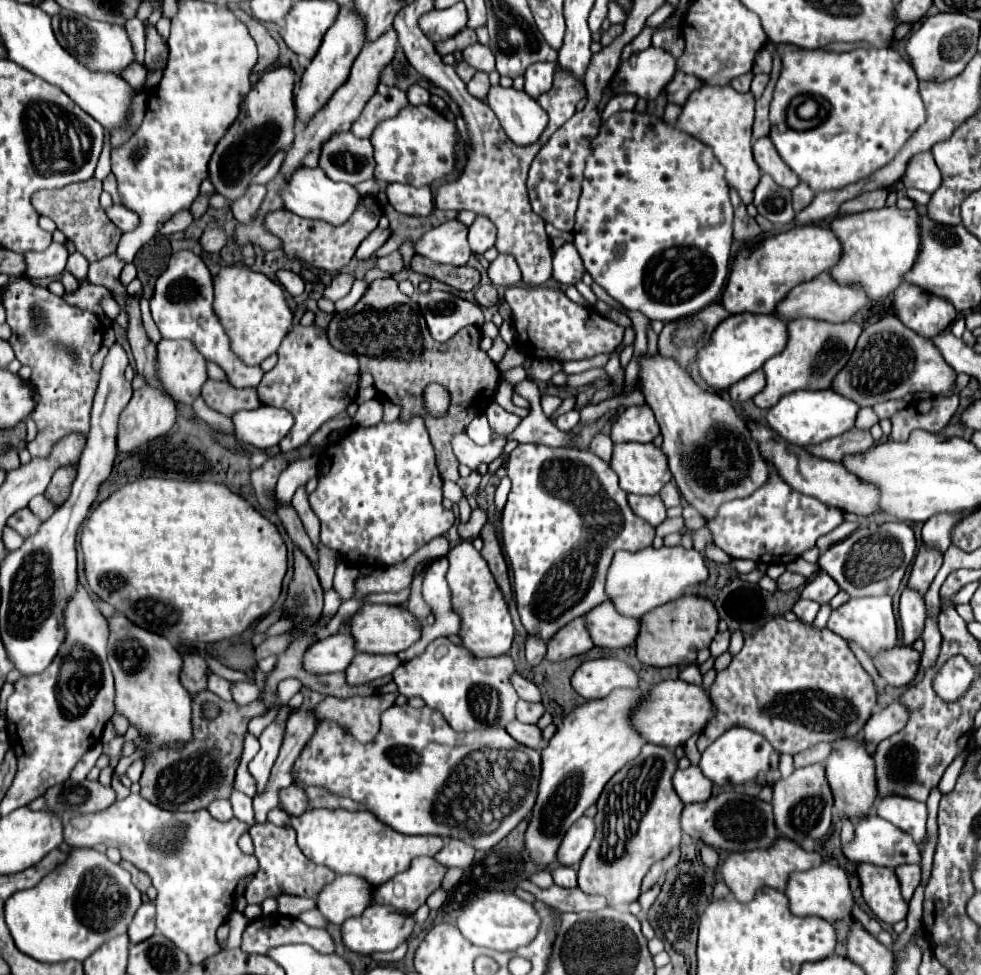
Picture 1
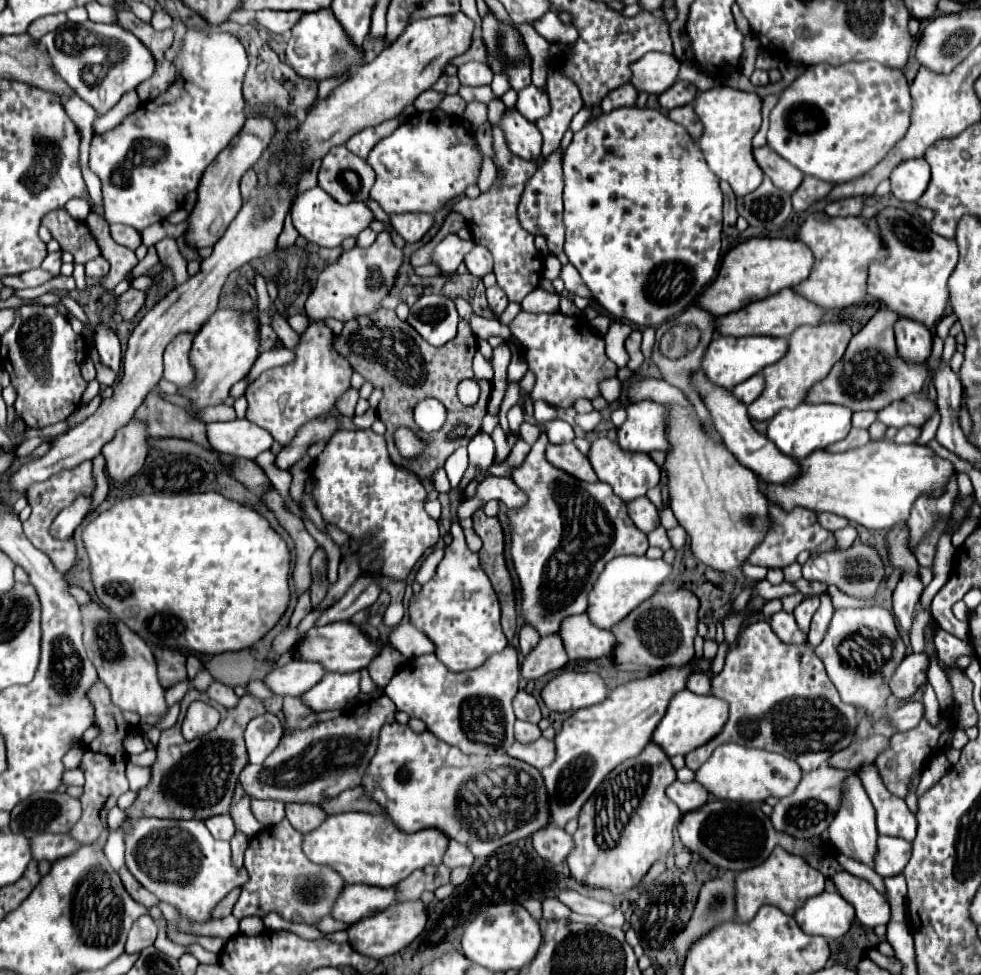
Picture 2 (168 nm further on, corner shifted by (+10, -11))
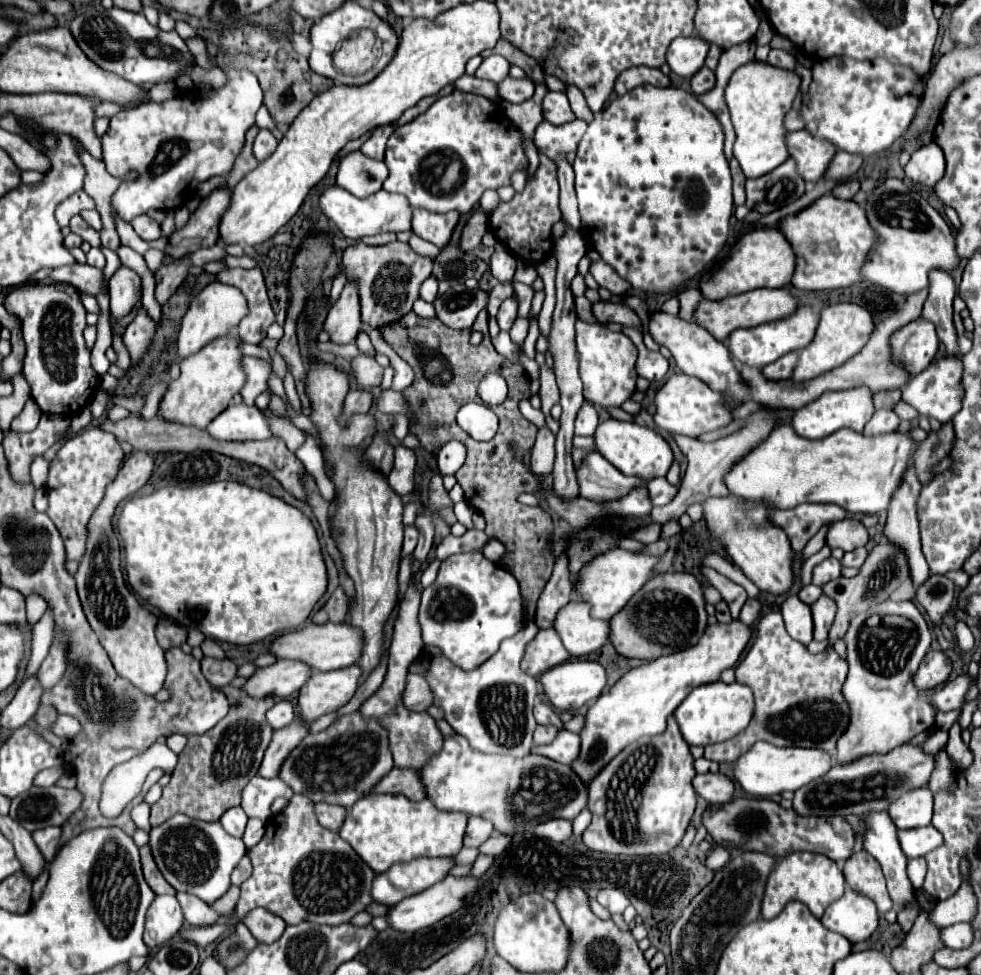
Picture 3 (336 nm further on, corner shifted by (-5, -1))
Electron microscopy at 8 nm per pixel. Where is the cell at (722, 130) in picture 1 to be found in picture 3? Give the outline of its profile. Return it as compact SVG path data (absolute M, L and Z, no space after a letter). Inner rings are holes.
M749 61L741 65L725 89L725 103L731 113L731 121L737 133L733 145L733 157L739 161L747 179L763 177L779 167L787 157L783 117L791 109L791 103L799 91L801 79L793 71L775 69L761 61Z

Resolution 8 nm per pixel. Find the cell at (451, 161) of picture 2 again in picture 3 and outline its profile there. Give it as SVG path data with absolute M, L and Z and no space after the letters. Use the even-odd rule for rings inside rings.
M453 91L437 99L411 123L395 129L387 141L385 165L389 167L389 177L383 189L405 195L413 207L435 213L447 213L451 209L469 213L485 189L509 185L509 175L527 167L521 139L523 133L503 115L503 107L497 109L483 95Z

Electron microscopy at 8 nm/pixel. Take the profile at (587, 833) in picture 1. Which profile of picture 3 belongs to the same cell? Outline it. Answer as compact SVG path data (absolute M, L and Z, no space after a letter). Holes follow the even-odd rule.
M567 819L545 821L545 823L541 823L541 825L535 827L535 835L537 837L543 837L543 839L557 841L557 843L563 843L563 841L567 841L573 835L571 821L567 821Z

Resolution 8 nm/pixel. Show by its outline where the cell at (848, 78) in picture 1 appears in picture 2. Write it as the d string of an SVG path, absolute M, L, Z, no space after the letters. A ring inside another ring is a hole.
M874 61L832 65L812 65L796 77L782 93L770 113L768 145L796 165L802 173L822 181L844 183L870 171L904 137L910 125L910 93L902 71L892 71Z

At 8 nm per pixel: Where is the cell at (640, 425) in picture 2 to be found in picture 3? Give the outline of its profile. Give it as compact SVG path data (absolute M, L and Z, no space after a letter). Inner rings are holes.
M685 373L673 375L667 379L667 383L657 391L655 395L655 415L653 421L659 429L675 435L687 435L687 437L699 437L701 433L715 431L719 427L725 427L733 421L731 411L727 409L727 399L721 393L715 393L709 389L703 381L695 377L687 377Z

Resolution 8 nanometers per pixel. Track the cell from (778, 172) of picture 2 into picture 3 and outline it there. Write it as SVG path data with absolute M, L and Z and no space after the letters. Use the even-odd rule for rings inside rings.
M807 131L787 133L785 143L789 149L789 157L795 159L797 171L807 183L815 183L823 177L831 157L837 151L831 149L827 141L815 141Z

